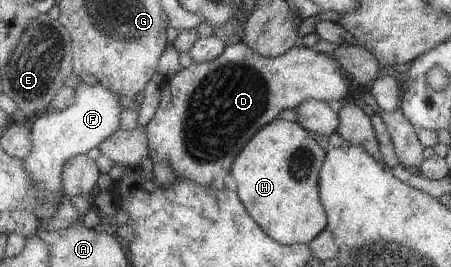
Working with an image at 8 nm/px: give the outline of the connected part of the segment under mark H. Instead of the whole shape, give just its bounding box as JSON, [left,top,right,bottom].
[231,119,329,244]

